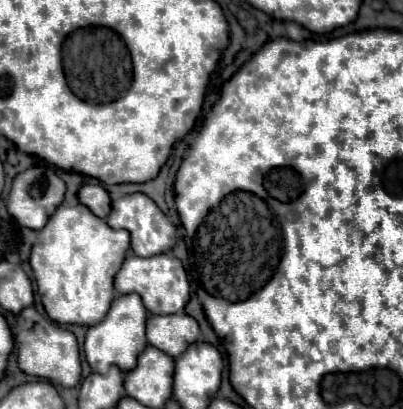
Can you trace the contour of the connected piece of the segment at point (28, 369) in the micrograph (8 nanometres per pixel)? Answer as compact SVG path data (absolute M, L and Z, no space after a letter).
M35 307L23 309L17 315L17 339L19 339L19 369L27 375L49 379L61 387L75 387L81 379L79 345L71 331L61 329L47 317L39 315Z

